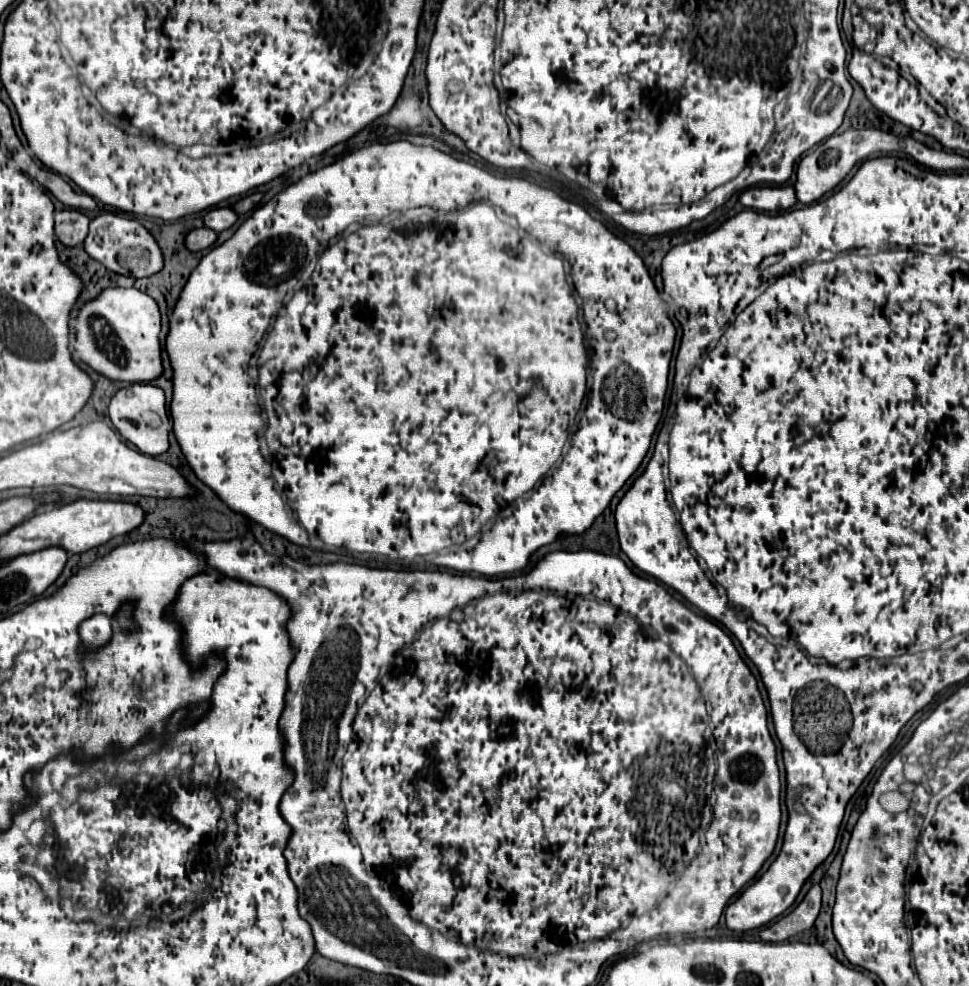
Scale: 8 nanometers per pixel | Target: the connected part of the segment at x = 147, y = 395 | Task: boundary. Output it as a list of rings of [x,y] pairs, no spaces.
[[[132,384],[128,388],[122,388],[112,398],[108,412],[110,412],[110,420],[116,426],[116,430],[120,432],[120,436],[124,440],[132,442],[140,452],[144,452],[148,456],[160,456],[160,454],[168,452],[168,448],[170,448],[168,434],[172,432],[172,424],[168,418],[166,398],[164,398],[162,388],[158,388],[154,384]]]

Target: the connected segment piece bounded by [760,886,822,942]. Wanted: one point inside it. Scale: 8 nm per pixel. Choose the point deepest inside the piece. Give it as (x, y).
(802, 917)

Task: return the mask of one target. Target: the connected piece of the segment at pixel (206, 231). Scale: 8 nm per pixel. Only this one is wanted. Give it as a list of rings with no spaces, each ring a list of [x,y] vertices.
[[[196,228],[188,234],[186,242],[188,242],[188,248],[192,252],[198,252],[198,250],[204,250],[204,248],[210,248],[214,242],[216,242],[218,234],[210,228]]]

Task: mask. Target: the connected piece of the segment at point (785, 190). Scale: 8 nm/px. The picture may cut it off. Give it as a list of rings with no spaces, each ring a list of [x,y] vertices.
[[[762,186],[750,188],[740,196],[740,204],[762,212],[784,212],[798,202],[792,186]]]

